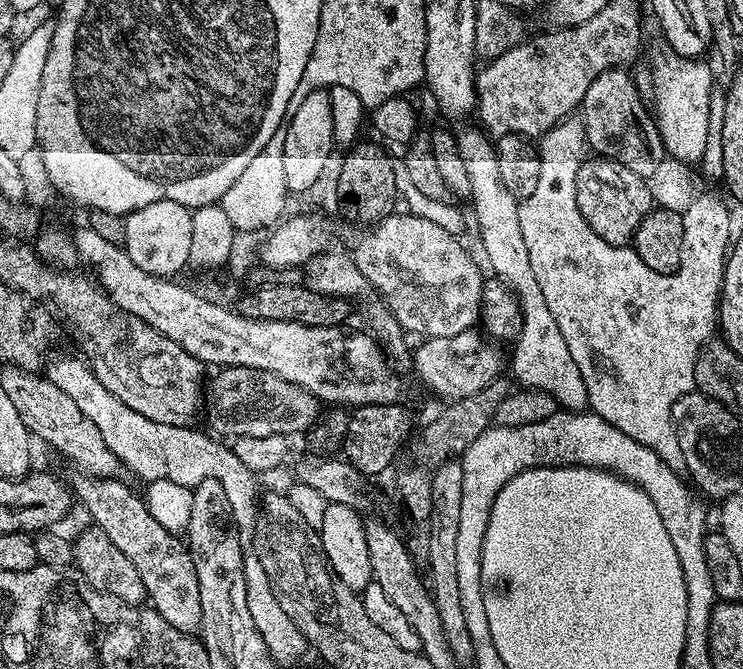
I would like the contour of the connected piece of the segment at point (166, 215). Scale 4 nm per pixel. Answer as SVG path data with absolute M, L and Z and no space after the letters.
M163 200L150 202L150 206L142 206L129 212L124 217L126 222L126 242L122 245L135 266L154 276L172 278L175 272L189 267L190 258L190 222L193 209L182 206L178 202Z

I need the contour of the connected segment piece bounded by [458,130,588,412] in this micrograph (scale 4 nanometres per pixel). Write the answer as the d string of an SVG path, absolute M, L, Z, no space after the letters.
M483 131L459 133L458 141L462 161L470 178L470 204L476 211L476 224L480 227L480 244L484 247L484 256L492 267L491 275L499 280L505 288L516 293L520 302L520 332L516 335L512 356L510 352L511 379L521 389L536 389L548 392L556 400L561 409L570 412L583 412L588 408L586 386L582 382L582 374L578 374L578 366L574 366L574 358L570 358L570 350L566 346L566 338L562 338L562 330L558 330L558 322L550 314L550 306L546 306L546 298L542 298L542 290L538 290L538 282L534 278L534 270L530 270L530 254L526 254L526 242L522 239L522 230L518 222L518 202L502 186L502 174L498 174L498 158L493 141L487 140Z

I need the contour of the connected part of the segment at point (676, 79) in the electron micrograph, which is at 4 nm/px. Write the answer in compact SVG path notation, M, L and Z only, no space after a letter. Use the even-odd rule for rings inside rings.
M669 48L661 49L652 58L652 112L656 128L669 157L681 163L696 164L702 160L707 143L709 100L716 74L704 60L680 56Z

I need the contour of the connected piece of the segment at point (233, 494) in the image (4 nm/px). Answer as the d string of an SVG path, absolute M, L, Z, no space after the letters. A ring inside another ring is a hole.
M189 426L177 433L173 449L168 453L168 464L163 467L164 479L189 488L196 487L207 480L220 483L224 488L229 506L240 504L238 512L242 512L242 520L237 524L239 540L244 550L251 549L256 522L258 518L260 519L260 500L254 494L254 482L252 482L254 472L239 461L229 445L215 437L209 435L206 437L193 430L194 428Z

